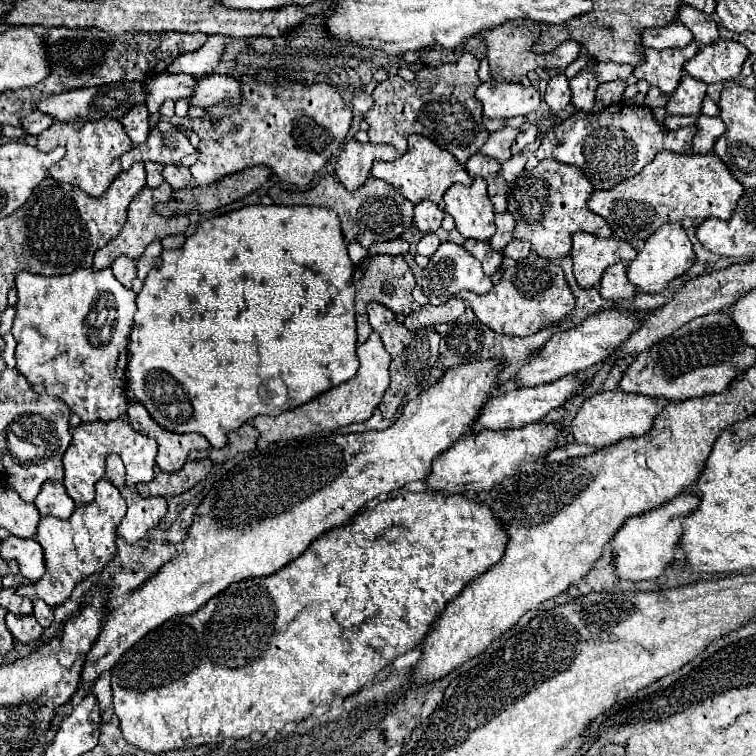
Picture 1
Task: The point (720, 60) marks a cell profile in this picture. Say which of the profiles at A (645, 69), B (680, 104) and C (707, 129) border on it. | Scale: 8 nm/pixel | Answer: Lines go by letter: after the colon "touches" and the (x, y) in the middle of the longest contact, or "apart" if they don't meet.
A: touches (690, 59)
B: touches (696, 78)
C: apart

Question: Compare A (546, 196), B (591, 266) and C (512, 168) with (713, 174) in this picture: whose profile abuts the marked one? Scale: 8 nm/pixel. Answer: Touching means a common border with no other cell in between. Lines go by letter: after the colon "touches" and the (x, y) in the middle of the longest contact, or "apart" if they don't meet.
A: touches (598, 214)
B: touches (621, 239)
C: apart

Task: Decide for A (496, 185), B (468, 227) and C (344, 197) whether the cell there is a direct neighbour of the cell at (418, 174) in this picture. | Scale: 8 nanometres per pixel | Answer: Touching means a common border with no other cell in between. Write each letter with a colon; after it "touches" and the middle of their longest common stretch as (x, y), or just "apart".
A: touches (467, 171)
B: touches (451, 185)
C: touches (394, 188)

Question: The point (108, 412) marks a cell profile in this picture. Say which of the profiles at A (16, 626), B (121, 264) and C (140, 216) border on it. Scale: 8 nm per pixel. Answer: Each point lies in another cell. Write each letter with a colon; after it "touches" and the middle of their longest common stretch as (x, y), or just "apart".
A: apart
B: touches (118, 279)
C: touches (101, 269)

